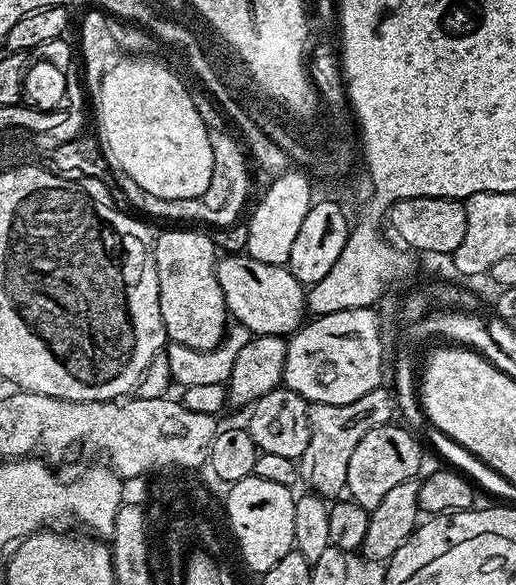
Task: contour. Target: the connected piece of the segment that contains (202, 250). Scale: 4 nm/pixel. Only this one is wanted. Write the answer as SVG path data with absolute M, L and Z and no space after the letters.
M170 227L167 233L158 233L154 238L156 275L160 287L160 319L164 319L166 336L171 342L184 344L196 351L208 351L222 343L228 330L228 310L224 291L218 282L219 258L214 257L216 246L209 236L197 233L194 227Z

